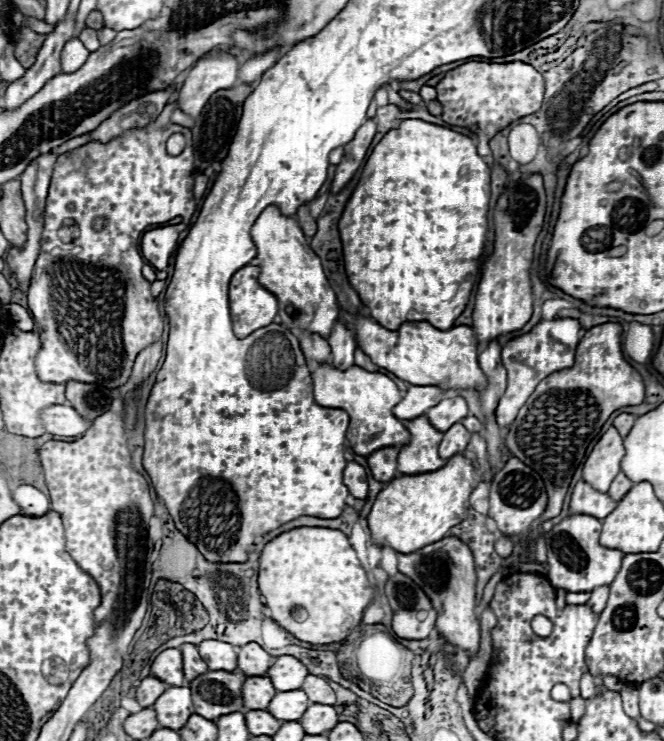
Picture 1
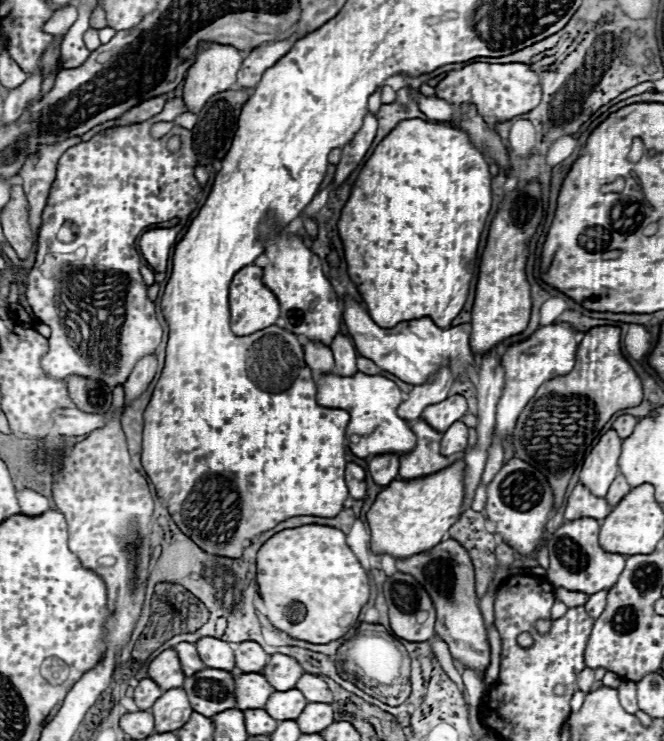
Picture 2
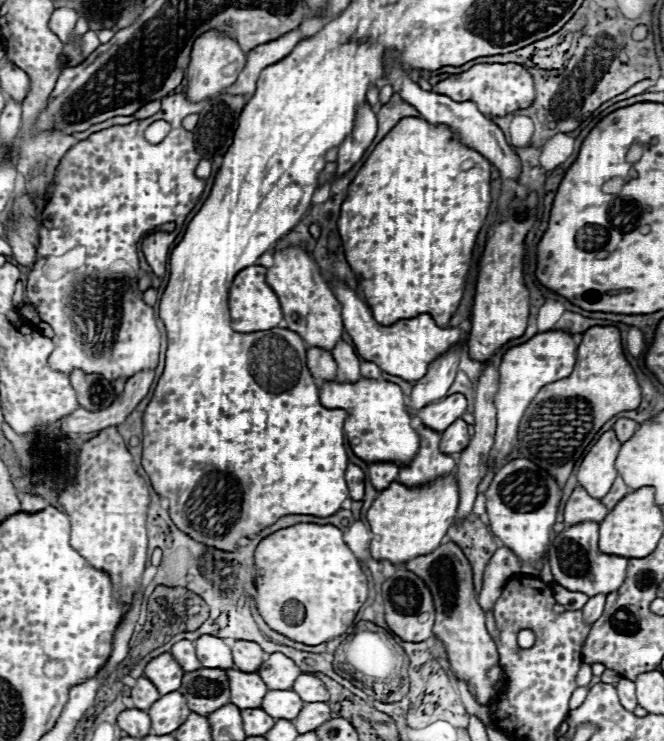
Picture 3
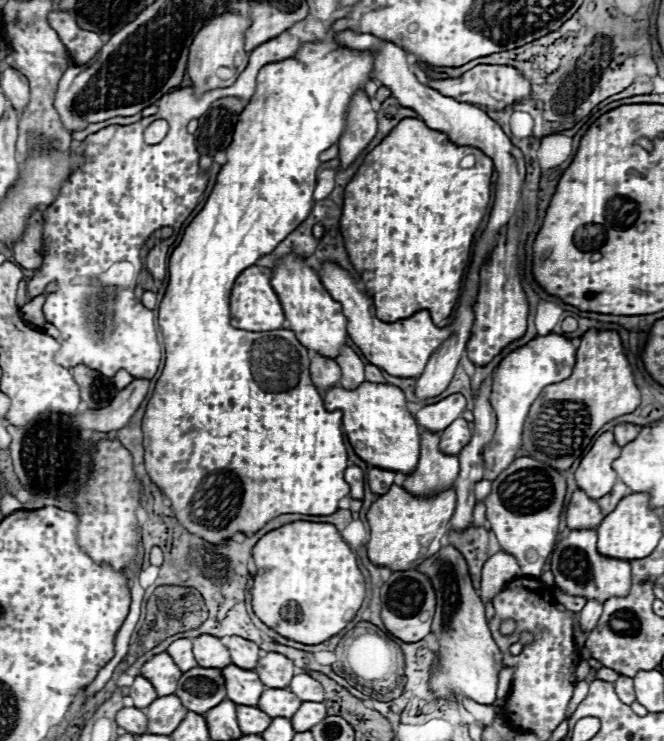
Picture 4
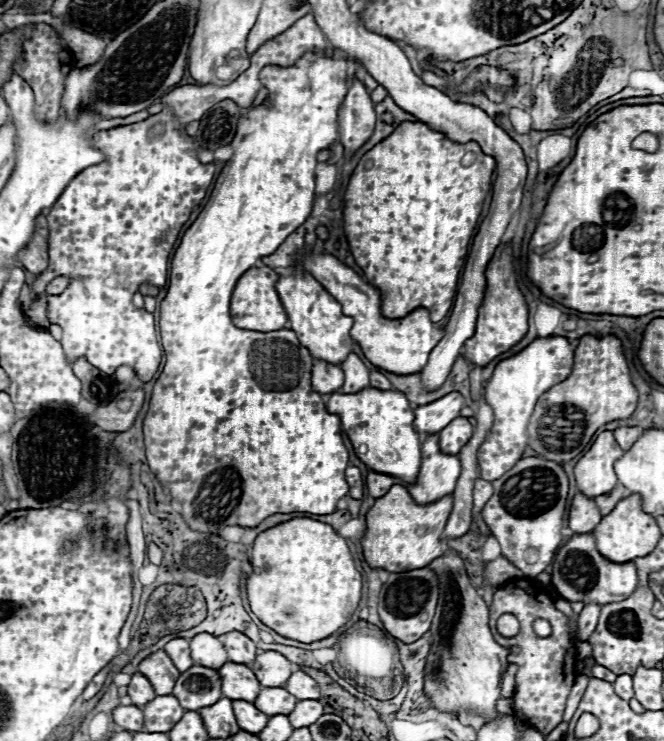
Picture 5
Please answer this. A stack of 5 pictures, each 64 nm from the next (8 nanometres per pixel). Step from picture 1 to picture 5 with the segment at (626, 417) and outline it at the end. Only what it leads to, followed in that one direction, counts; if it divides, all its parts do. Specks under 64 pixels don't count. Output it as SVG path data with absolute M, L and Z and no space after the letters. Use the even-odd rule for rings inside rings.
M632 426L632 428L616 428L616 430L614 430L614 438L616 438L616 442L620 444L622 450L628 450L628 448L638 440L638 436L640 436L642 432L644 432L644 430L638 428L638 426Z

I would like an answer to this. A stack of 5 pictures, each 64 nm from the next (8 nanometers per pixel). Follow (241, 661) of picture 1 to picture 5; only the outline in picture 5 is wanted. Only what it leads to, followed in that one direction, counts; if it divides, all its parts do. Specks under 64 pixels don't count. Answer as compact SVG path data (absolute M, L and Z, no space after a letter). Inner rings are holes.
M228 632L224 636L224 646L230 656L230 662L236 662L236 664L248 666L248 664L252 664L252 660L258 654L258 648L254 646L254 642L240 632Z

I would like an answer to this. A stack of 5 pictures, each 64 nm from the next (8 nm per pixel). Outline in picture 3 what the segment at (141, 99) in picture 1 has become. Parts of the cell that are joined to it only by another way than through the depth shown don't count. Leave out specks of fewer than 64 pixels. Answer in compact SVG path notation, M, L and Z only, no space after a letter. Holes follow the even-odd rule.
M154 100L154 102L148 102L148 104L144 104L136 114L134 114L134 118L136 120L144 120L144 118L150 118L150 116L154 116L156 112L160 112L160 100Z

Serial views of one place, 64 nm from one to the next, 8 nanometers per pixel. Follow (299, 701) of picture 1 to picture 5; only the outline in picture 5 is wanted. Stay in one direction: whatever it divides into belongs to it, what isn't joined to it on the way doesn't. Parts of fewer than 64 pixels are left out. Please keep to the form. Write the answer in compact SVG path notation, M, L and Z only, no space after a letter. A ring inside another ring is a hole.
M260 688L260 694L254 700L256 708L260 708L260 712L268 716L276 716L276 714L288 716L294 710L296 702L298 700L284 688Z

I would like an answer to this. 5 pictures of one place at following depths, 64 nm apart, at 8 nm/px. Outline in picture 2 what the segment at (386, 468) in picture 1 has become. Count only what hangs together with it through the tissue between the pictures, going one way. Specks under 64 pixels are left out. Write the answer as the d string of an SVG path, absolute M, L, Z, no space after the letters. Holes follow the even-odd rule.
M380 454L368 462L370 474L376 484L388 486L398 474L398 456L396 454Z

